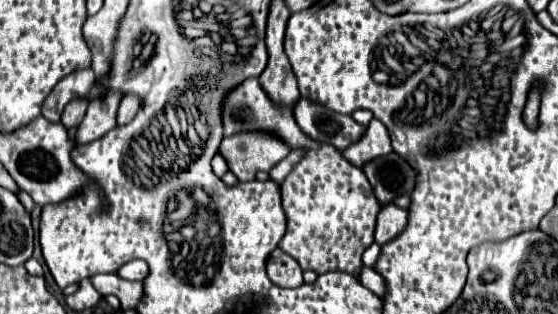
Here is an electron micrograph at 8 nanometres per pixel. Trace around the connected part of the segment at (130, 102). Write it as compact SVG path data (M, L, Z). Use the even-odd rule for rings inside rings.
M137 94L123 96L119 112L117 112L117 124L127 124L129 120L133 120L133 116L137 114L139 108L141 108L141 98Z

